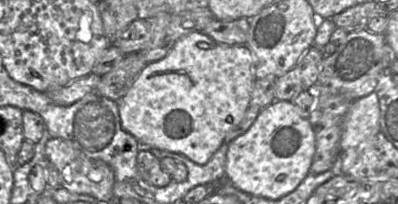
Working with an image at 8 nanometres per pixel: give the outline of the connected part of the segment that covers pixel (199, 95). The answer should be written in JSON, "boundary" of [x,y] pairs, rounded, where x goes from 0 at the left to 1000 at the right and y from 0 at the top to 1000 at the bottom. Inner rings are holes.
{"boundary":[[[510,157],[465,172],[412,284],[367,314],[322,451],[294,495],[304,618],[357,711],[455,750],[513,809],[558,711],[573,647],[611,588],[646,387],[641,353],[638,275],[616,216],[553,211]]]}

